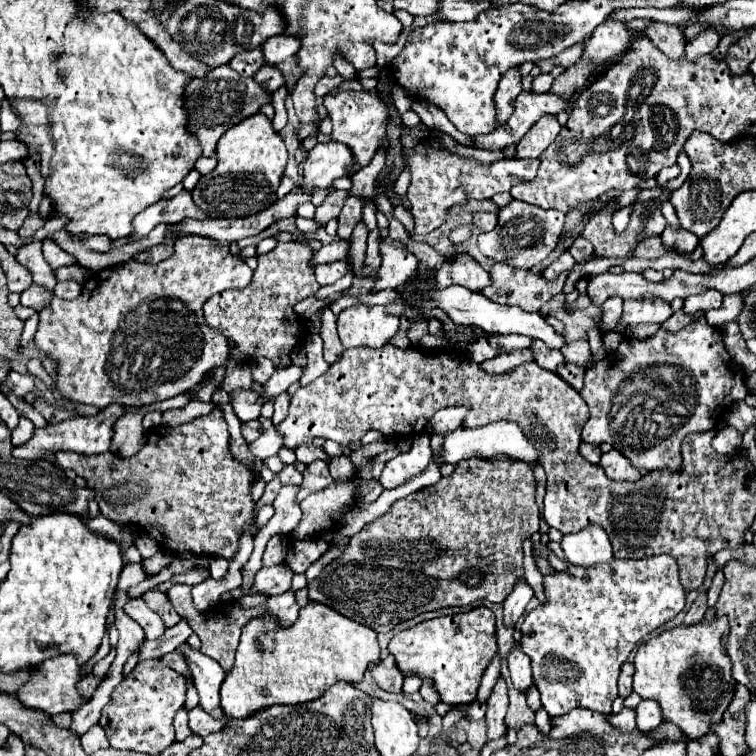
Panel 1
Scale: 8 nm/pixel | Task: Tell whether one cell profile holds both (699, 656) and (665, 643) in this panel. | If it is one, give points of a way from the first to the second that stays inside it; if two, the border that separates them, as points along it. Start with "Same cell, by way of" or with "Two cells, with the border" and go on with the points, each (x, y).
Same cell, by way of (683, 660)

